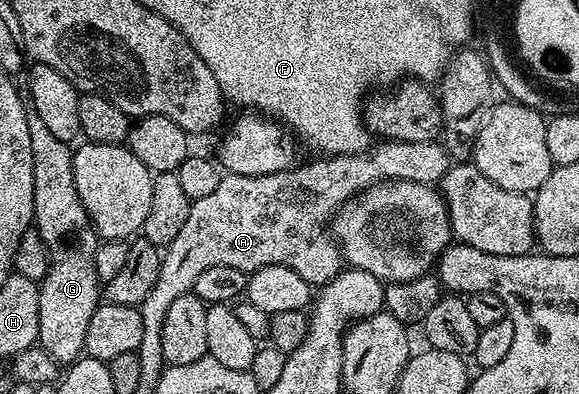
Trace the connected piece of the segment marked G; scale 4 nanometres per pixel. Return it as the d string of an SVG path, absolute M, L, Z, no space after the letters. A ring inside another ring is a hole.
M27 113L27 133L31 136L31 172L33 173L33 221L37 234L45 245L49 257L49 271L41 277L37 291L39 292L39 336L37 342L62 364L72 363L82 357L87 336L87 323L99 304L103 290L95 272L95 252L99 235L89 218L87 208L83 208L83 200L79 200L79 192L75 192L75 176L73 175L73 150L70 143L59 140L39 120L39 116Z

